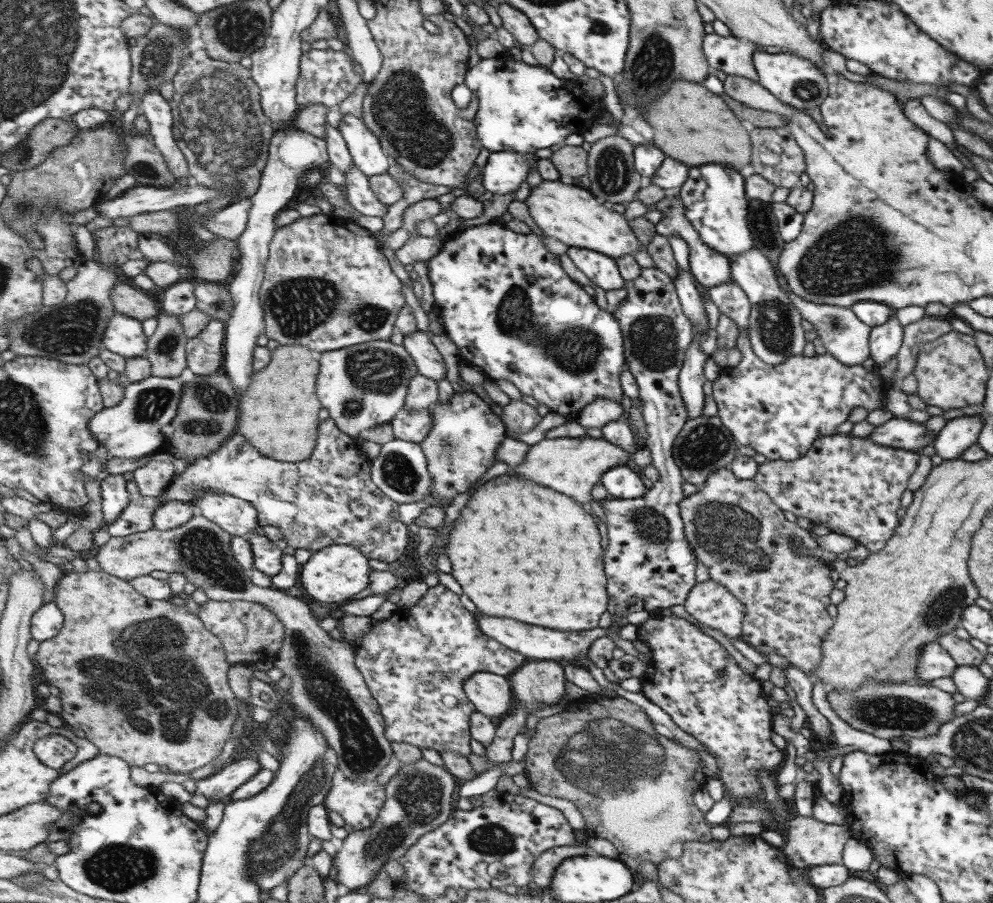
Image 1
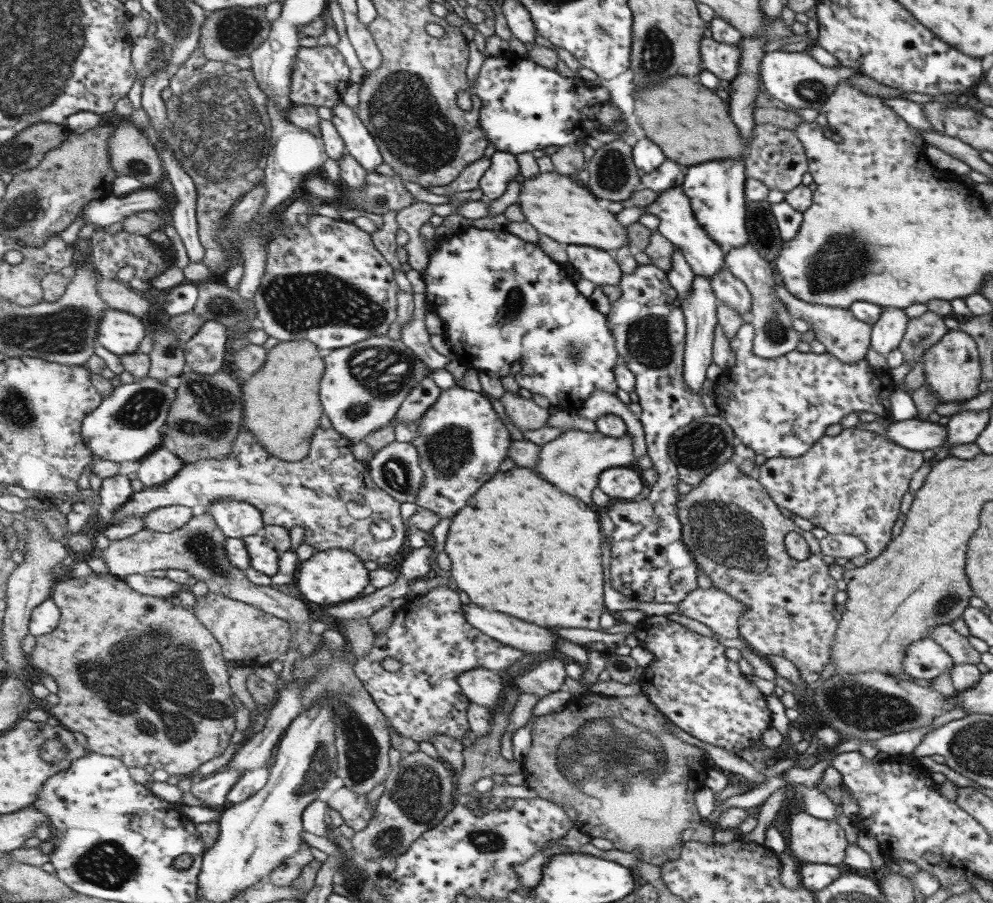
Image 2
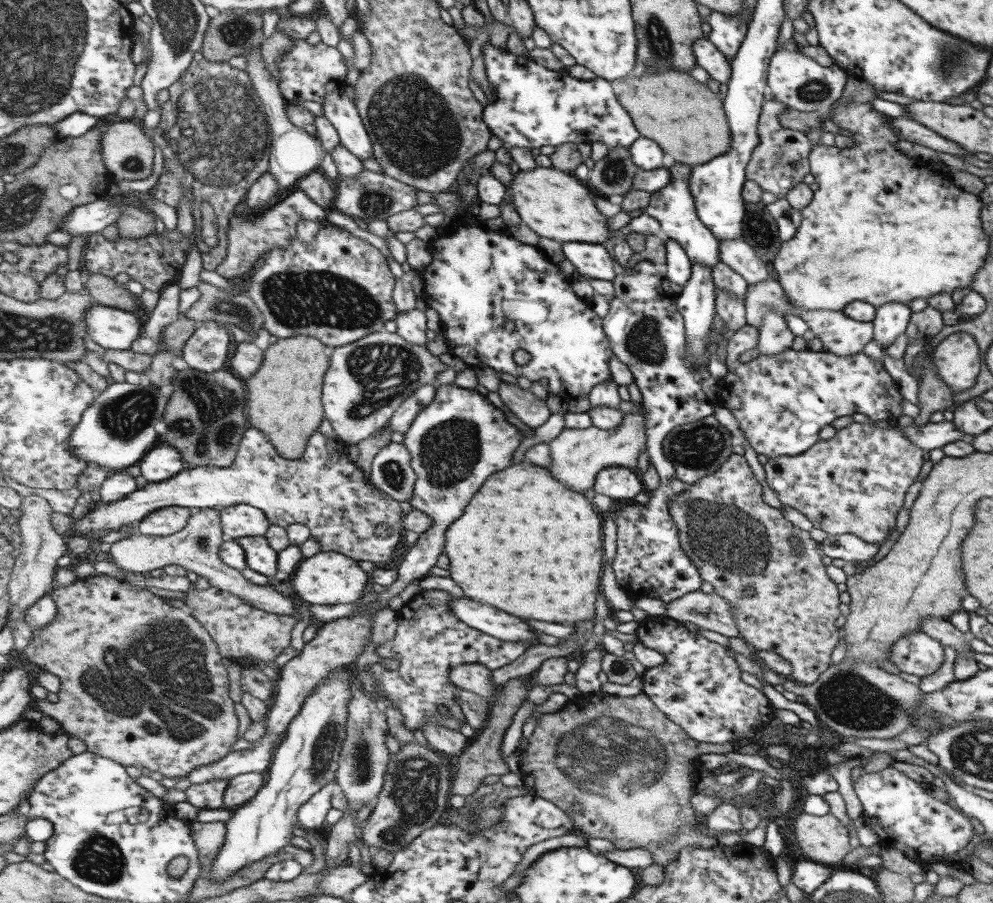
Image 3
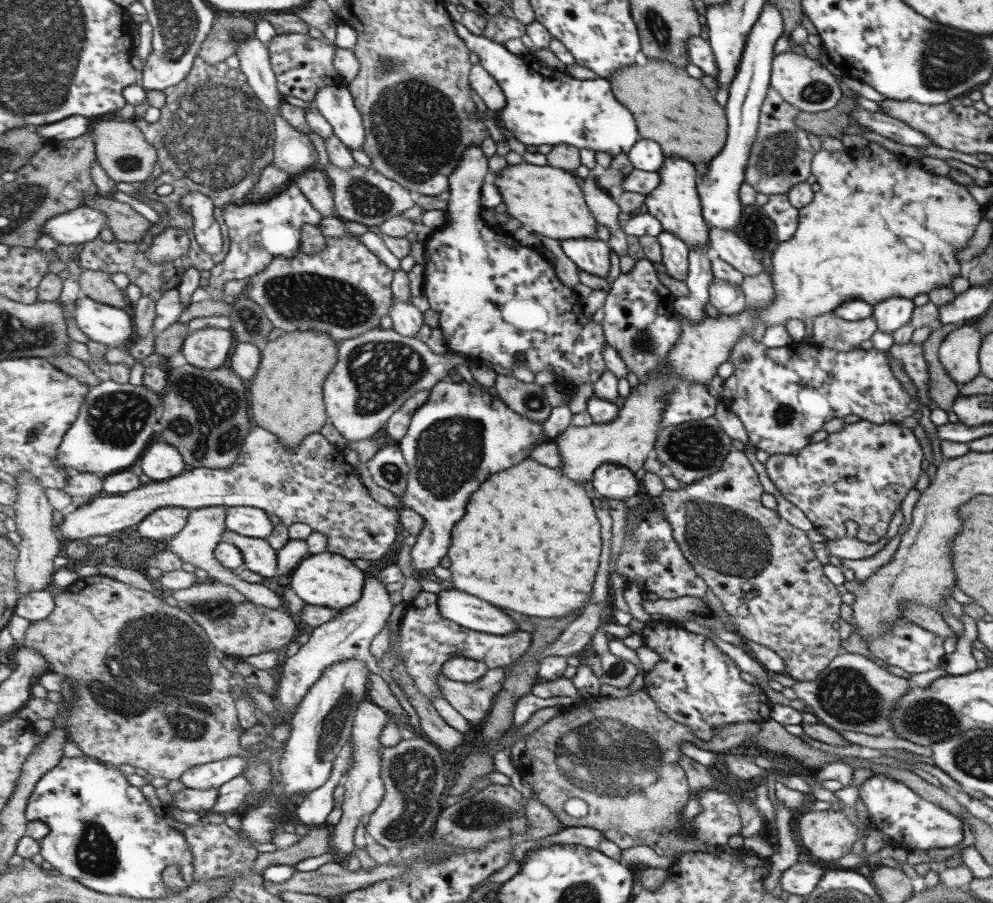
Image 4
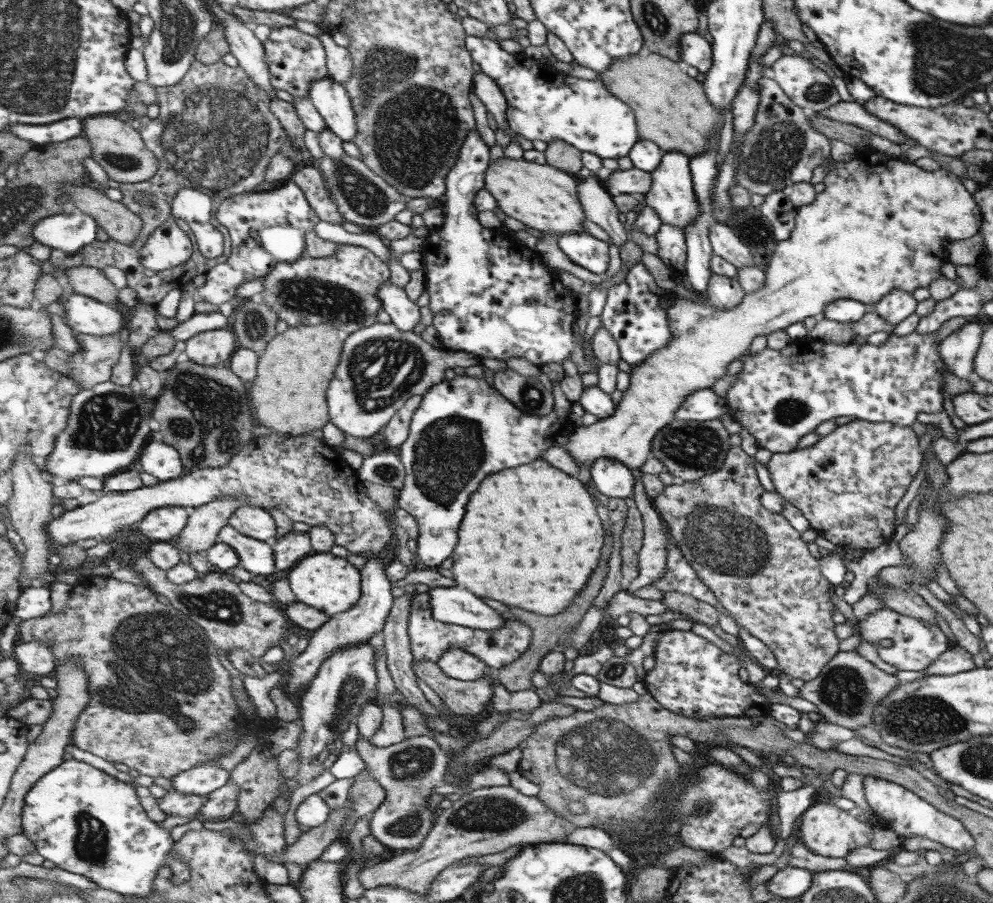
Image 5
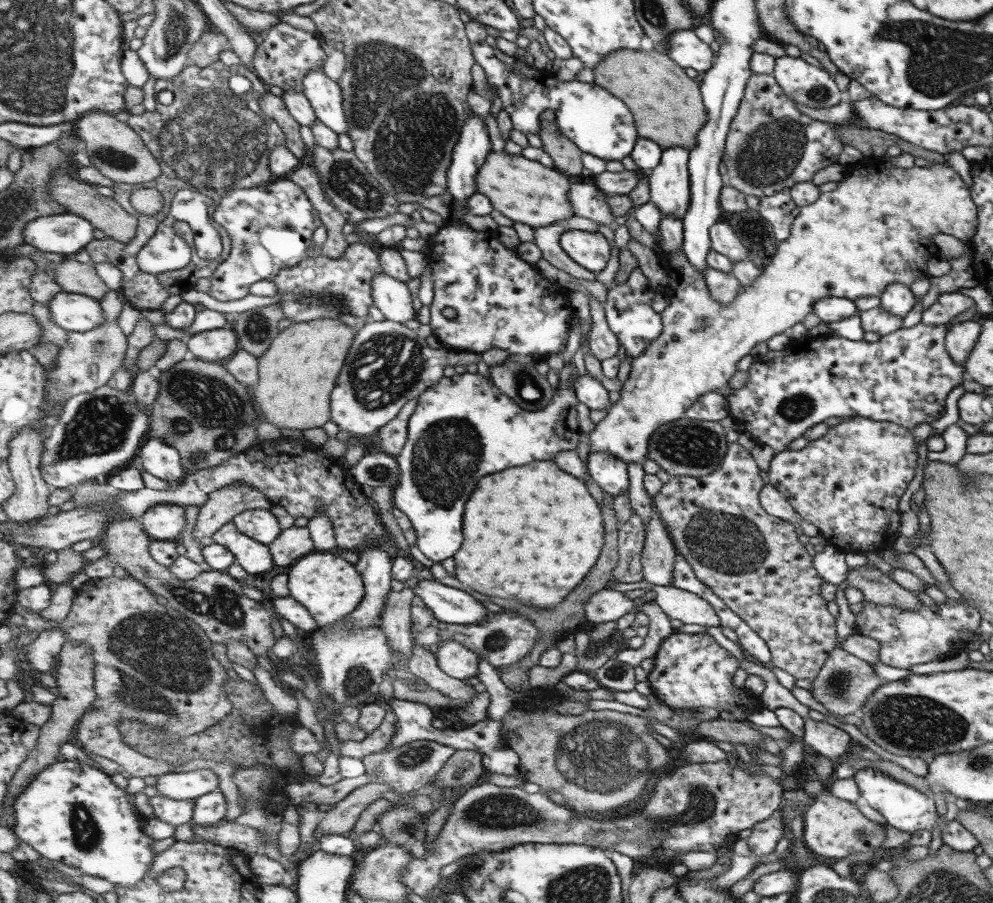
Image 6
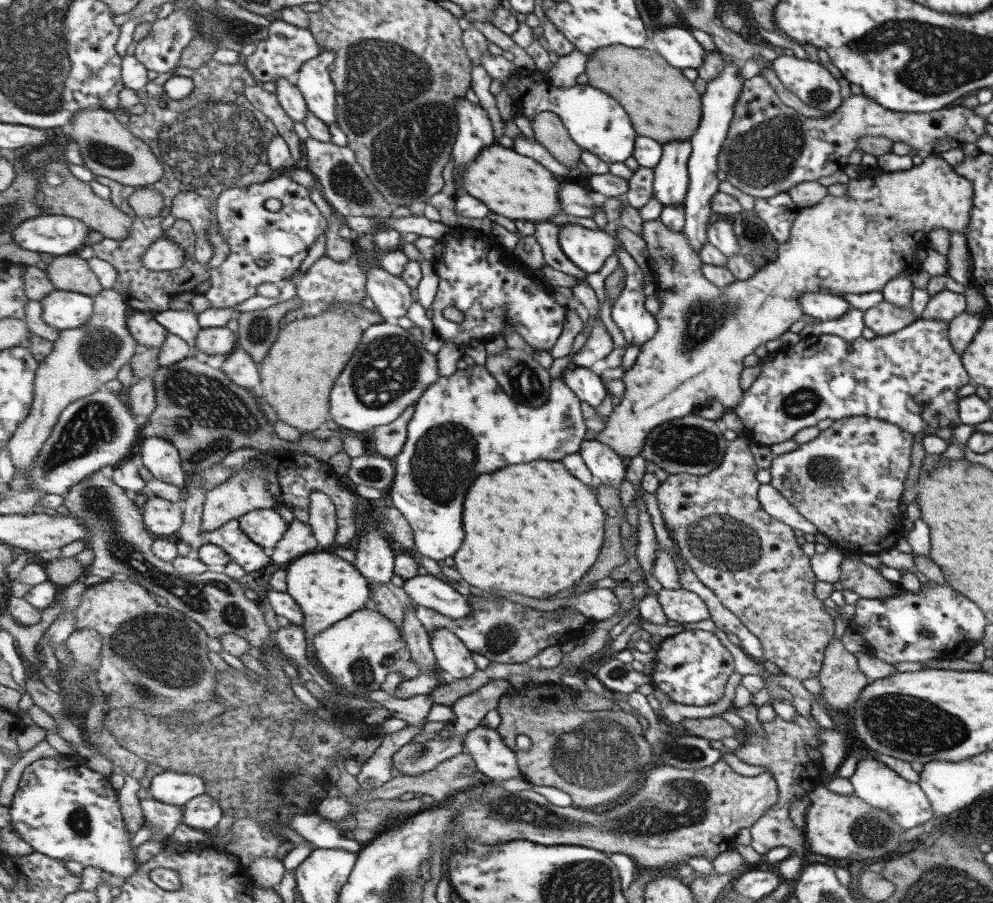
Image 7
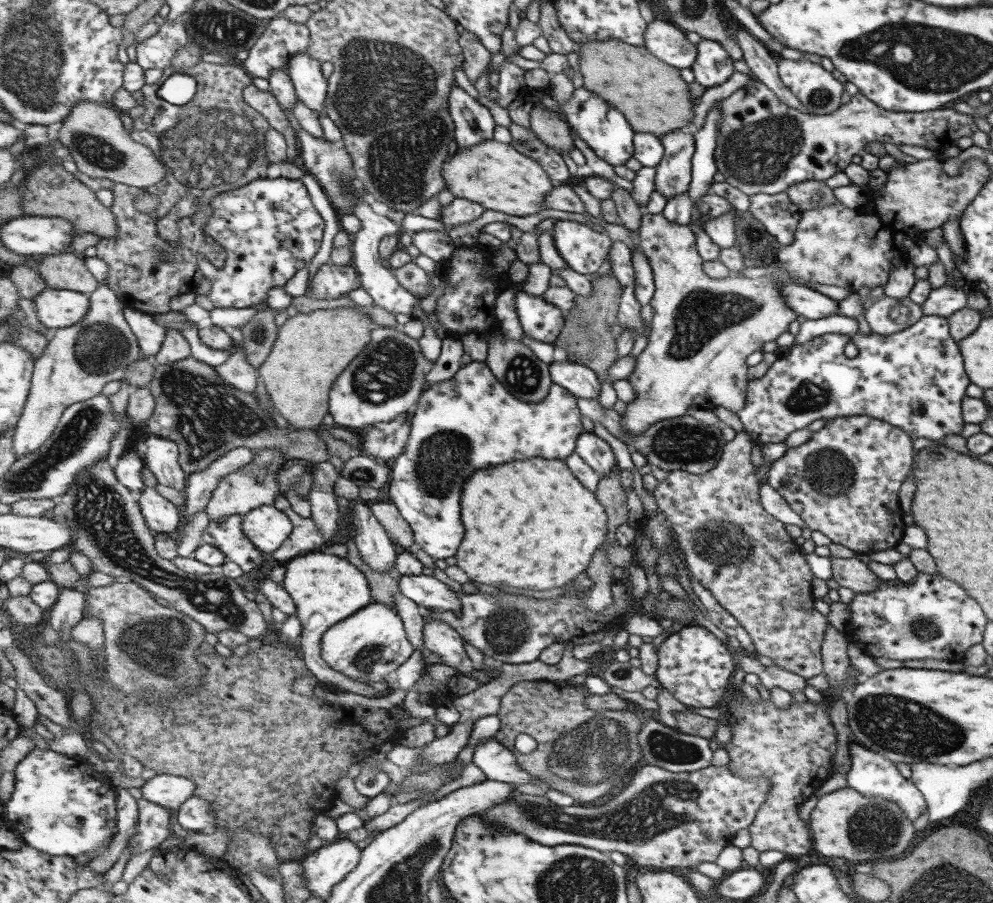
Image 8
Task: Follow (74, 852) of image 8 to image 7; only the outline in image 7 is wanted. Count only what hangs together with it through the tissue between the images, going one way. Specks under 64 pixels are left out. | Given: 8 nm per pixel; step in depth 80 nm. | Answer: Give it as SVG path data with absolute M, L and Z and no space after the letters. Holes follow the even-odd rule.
M77 754L41 758L24 768L9 805L11 824L37 852L65 862L74 860L85 868L97 867L105 875L123 876L127 881L138 866L131 846L134 835L127 830L117 793L105 774L91 770Z

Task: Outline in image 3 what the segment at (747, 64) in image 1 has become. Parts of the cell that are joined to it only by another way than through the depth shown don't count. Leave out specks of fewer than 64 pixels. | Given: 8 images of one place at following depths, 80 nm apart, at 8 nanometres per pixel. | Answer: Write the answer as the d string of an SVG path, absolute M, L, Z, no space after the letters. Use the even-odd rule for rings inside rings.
M697 39L691 45L693 56L699 65L713 80L726 83L730 77L730 63L709 39Z

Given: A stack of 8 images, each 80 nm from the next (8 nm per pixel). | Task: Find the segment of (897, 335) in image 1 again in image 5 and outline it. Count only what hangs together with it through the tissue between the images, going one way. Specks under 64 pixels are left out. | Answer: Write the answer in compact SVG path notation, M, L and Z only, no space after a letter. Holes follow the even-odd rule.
M891 290L883 298L873 304L870 309L875 311L882 319L891 326L904 325L907 318L913 314L916 301L907 292Z

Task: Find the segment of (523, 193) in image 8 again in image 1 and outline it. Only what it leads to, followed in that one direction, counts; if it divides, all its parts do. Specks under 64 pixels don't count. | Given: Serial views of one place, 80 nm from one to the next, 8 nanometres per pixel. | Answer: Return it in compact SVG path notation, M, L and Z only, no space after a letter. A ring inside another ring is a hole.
M543 180L539 185L530 187L530 194L525 203L537 227L568 248L597 251L614 261L619 256L633 256L643 249L623 216L597 204L587 189L581 190L577 182L573 186L567 186L561 184L561 180Z

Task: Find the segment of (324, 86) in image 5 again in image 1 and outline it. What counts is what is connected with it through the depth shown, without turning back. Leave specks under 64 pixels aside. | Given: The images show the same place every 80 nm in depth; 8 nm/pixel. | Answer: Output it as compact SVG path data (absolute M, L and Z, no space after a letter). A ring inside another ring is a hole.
M342 114L338 128L342 132L357 165L367 176L389 172L390 156L385 152L380 138L354 114Z

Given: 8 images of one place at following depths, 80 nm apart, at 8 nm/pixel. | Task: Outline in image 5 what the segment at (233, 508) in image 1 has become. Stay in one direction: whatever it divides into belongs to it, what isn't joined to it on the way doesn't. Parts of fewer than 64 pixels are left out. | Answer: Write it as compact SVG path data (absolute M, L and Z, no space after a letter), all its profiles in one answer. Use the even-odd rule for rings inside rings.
M243 506L230 518L229 525L241 534L268 542L278 535L278 524L269 510L261 507Z

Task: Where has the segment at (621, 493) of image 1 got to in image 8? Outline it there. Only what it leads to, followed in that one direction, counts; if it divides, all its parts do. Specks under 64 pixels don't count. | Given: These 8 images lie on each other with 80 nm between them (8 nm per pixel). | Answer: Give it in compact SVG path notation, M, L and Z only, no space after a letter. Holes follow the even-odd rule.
M584 431L575 442L575 452L602 477L609 474L615 459L609 445L595 433Z

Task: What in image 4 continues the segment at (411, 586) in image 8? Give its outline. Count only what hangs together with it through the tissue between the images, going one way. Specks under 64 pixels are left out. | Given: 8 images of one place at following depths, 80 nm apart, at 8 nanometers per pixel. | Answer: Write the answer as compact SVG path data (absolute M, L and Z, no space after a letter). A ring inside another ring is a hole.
M447 589L439 595L440 613L465 628L498 635L515 633L519 628L509 614L473 594Z

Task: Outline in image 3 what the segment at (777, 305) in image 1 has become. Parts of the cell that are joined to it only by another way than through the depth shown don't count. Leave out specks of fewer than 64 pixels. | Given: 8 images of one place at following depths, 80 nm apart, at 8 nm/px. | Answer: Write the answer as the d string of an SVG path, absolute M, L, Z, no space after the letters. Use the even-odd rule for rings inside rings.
M718 240L719 261L729 266L743 280L746 286L769 279L767 265L759 260L749 244L741 240ZM768 310L762 316L762 323L758 328L758 343L753 349L745 351L738 360L749 362L757 356L775 356L783 350L791 348L793 334L787 329L787 325L781 314L774 310Z

